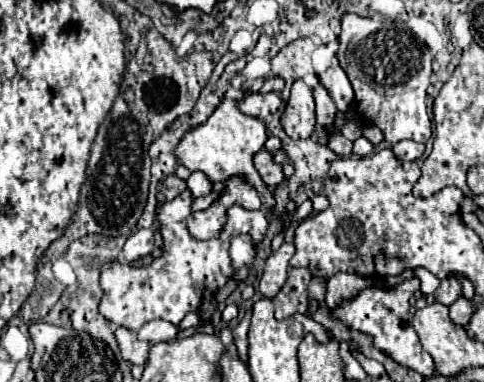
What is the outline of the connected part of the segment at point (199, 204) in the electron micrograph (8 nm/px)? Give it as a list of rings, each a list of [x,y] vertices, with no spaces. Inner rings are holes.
[[[221,183],[213,185],[214,189],[212,192],[202,198],[196,198],[193,200],[191,210],[192,212],[207,209],[219,196],[221,195]]]

